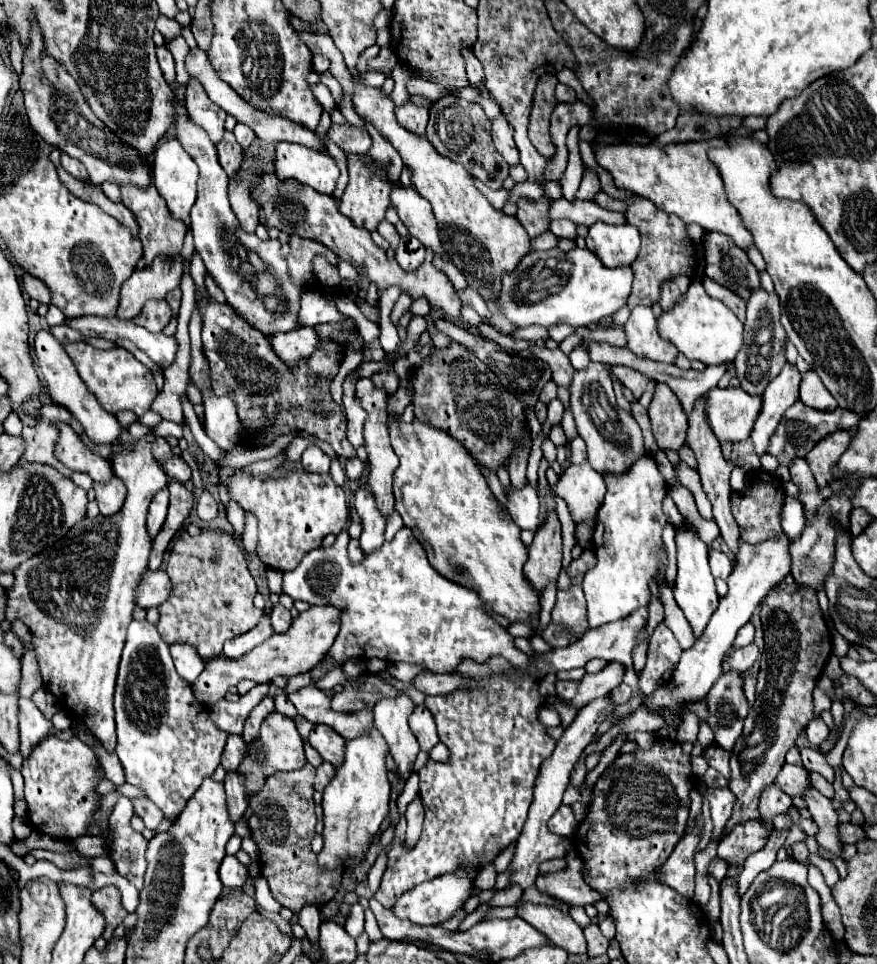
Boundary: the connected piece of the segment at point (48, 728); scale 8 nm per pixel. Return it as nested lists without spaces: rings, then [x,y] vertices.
[[[20,699],[20,743],[22,755],[28,757],[34,745],[48,737],[52,731],[58,731],[50,719],[46,719],[40,709],[30,699]]]

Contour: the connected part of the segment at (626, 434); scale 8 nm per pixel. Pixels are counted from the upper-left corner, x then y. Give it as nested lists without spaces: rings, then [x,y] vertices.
[[[590,363],[588,369],[574,373],[572,387],[570,387],[570,407],[572,407],[574,419],[576,419],[578,435],[588,445],[590,465],[598,473],[600,473],[600,469],[604,469],[604,473],[600,473],[600,475],[618,477],[618,475],[626,473],[634,465],[634,461],[638,461],[640,457],[646,455],[640,425],[628,411],[624,411],[616,403],[610,375],[600,363]]]

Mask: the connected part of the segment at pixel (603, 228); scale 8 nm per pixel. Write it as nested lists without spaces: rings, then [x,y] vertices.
[[[594,223],[586,237],[586,245],[606,267],[632,265],[640,251],[640,231],[628,223]]]

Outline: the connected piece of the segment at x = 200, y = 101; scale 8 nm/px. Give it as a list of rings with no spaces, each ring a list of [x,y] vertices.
[[[194,79],[188,81],[186,109],[188,109],[188,117],[208,133],[208,137],[214,145],[218,145],[224,135],[226,111],[222,107],[218,107],[216,103],[212,103],[208,99],[206,91],[202,89],[202,85],[198,85],[198,81],[194,81]]]

